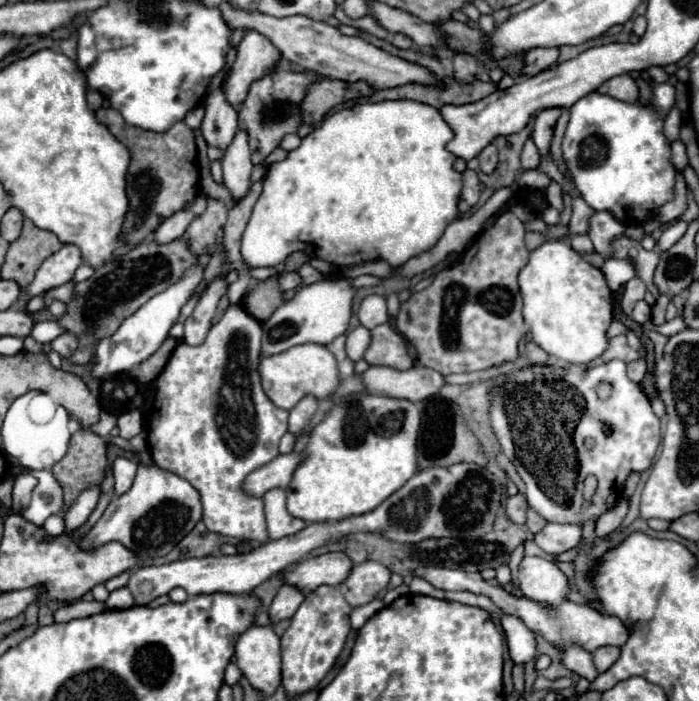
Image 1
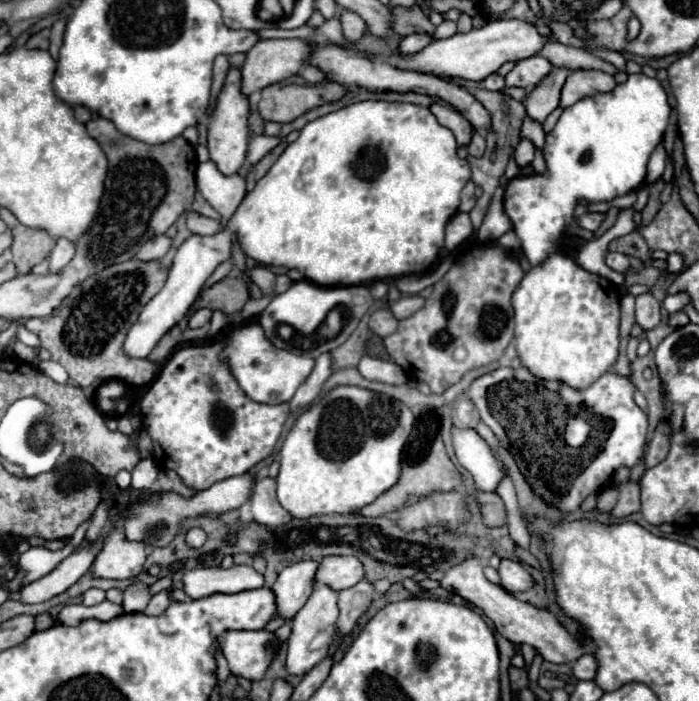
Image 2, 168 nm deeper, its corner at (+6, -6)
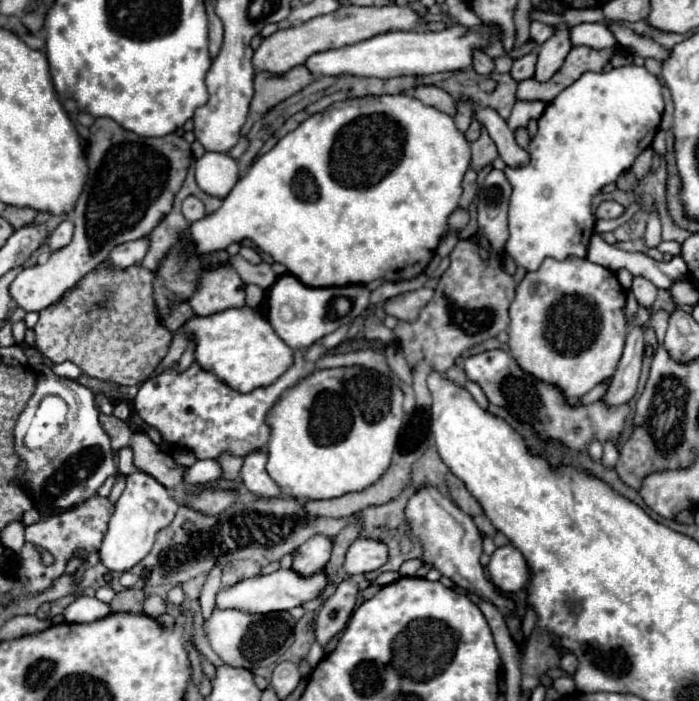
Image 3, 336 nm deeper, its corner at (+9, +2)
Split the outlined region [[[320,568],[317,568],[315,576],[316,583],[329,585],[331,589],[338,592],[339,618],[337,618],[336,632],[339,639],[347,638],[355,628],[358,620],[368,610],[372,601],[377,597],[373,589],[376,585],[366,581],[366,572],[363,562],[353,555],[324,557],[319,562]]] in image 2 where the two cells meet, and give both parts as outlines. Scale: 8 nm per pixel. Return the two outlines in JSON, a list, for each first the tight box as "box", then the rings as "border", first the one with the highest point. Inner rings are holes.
[{"box":[315,555,366,592],"border":[[[353,555],[324,557],[319,566],[315,576],[316,583],[329,585],[337,592],[353,587],[366,578],[363,562]]]},{"box":[336,578,377,639],"border":[[[366,578],[355,586],[338,591],[339,618],[337,618],[336,632],[339,639],[347,638],[355,628],[358,620],[368,610],[372,601],[377,597],[373,589],[376,585],[368,583]]]}]

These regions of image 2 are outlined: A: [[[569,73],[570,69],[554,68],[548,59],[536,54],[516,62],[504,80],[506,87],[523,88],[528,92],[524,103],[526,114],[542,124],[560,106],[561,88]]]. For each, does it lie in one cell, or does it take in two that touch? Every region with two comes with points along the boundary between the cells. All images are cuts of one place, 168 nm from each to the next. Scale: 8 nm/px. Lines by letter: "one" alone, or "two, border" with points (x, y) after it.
A: two, border (554, 68), (541, 79), (528, 92)

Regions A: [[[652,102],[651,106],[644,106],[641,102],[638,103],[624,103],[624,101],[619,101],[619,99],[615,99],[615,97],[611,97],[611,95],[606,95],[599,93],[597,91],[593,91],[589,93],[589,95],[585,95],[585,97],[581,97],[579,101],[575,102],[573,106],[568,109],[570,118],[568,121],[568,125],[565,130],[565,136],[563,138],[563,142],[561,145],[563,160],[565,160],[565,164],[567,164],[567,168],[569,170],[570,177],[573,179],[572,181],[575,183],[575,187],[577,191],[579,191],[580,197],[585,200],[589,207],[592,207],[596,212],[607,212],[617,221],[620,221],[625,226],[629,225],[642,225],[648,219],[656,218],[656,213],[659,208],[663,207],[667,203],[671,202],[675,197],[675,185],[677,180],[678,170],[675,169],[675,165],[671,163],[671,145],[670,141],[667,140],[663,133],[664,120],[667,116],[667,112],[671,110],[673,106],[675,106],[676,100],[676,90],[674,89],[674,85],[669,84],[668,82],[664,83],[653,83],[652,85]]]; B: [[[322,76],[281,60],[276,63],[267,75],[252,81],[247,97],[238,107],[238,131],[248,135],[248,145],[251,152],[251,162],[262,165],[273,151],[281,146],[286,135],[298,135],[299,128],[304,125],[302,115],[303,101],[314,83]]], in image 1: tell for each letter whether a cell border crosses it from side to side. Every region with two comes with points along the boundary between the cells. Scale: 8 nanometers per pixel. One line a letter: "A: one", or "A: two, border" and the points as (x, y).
A: one
B: one

